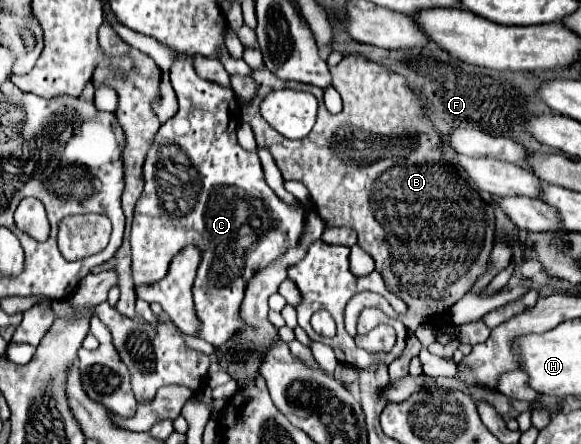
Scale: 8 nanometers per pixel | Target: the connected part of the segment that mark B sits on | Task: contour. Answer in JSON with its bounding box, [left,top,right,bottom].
[241,54,495,330]

